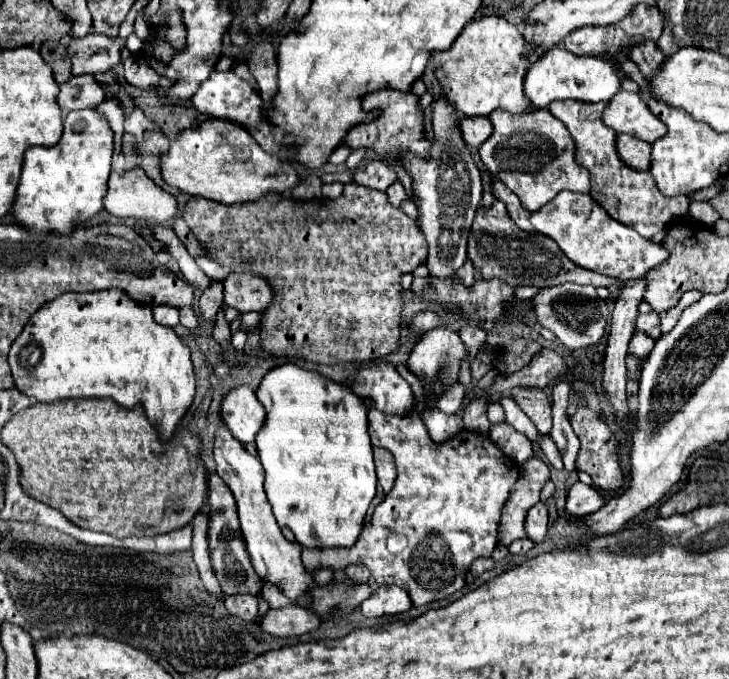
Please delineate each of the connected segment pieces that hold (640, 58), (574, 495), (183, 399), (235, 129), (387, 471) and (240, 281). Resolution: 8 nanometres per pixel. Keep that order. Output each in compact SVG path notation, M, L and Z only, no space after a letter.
M643 42L643 44L635 46L635 50L631 52L631 60L639 66L641 74L647 80L659 70L659 66L665 62L665 58L667 56L663 56L655 50L655 42Z
M575 482L567 496L567 512L573 516L587 516L597 512L605 504L605 496L599 494L593 486Z
M87 292L65 294L37 310L9 352L9 366L15 386L37 402L65 398L111 398L123 408L141 404L147 418L157 428L159 438L169 440L195 398L195 374L189 348L177 338L173 328L153 320L151 308L133 304L125 292Z
M205 120L195 130L189 128L179 132L159 160L161 174L167 184L185 194L203 196L221 204L257 200L261 192L285 192L299 180L299 174L291 162L263 152L245 128L225 120Z
M373 448L373 456L375 456L375 470L377 470L377 480L383 488L383 492L387 494L397 478L397 468L395 468L395 460L393 456L385 450L385 448Z
M229 274L223 284L223 302L235 310L261 312L271 298L271 288L259 276L249 274Z

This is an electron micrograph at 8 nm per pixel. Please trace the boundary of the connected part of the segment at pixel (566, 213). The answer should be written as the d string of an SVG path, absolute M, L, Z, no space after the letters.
M561 192L561 196L555 196L551 204L545 204L545 208L533 212L529 220L537 232L551 236L571 262L585 270L593 270L617 280L641 278L651 268L669 258L669 252L661 242L643 238L633 228L617 224L617 220L613 220L601 206L597 206L589 194Z

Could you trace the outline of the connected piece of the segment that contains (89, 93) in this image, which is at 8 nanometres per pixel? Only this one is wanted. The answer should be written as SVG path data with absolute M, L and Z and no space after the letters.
M91 74L69 78L65 84L61 84L61 90L57 96L57 104L65 114L73 110L95 108L103 100L105 100L105 92Z

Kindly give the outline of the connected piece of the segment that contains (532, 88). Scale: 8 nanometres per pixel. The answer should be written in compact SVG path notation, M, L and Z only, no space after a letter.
M563 46L551 48L543 52L537 62L529 66L525 78L525 94L533 102L535 108L547 108L555 100L581 100L581 102L601 102L611 100L621 90L623 70L615 68L609 62L589 58L589 56L573 56L565 52Z

